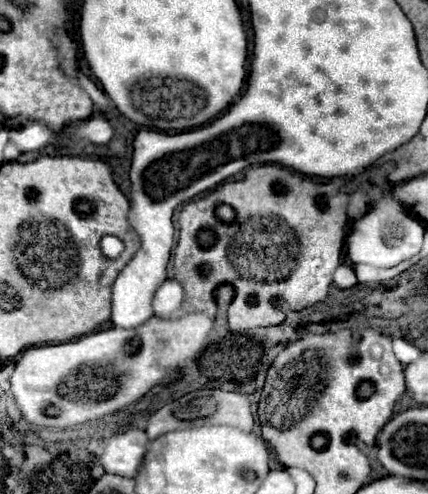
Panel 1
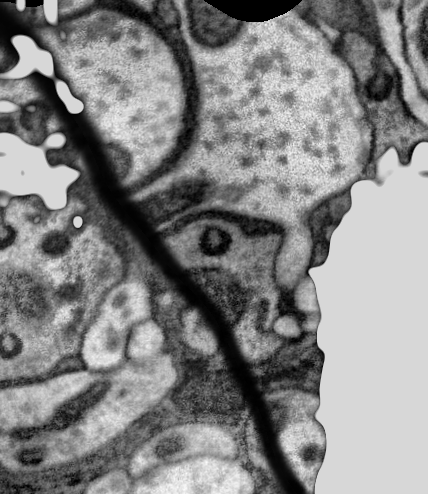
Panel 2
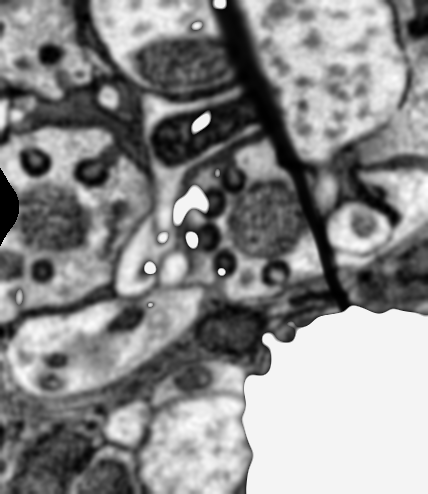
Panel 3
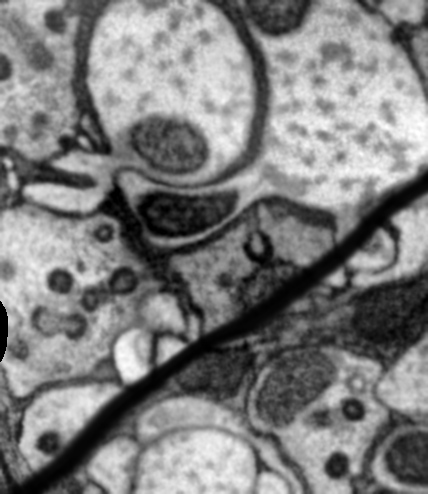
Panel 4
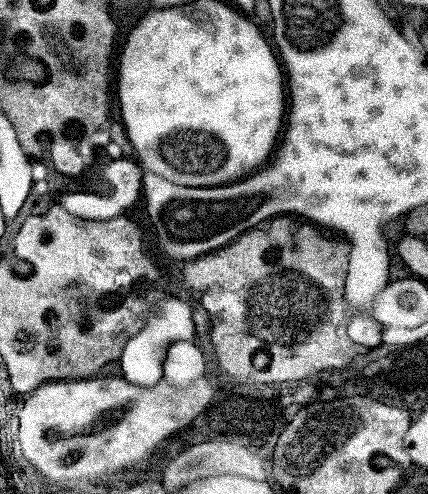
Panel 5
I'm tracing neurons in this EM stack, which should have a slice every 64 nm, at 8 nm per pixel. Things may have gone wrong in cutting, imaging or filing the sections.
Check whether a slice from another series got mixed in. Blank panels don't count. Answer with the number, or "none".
none

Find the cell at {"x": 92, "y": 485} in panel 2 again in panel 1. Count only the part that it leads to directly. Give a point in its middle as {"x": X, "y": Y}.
{"x": 122, "y": 454}

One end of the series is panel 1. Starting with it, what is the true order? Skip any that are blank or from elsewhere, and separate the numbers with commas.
1, 3, 2, 5, 4

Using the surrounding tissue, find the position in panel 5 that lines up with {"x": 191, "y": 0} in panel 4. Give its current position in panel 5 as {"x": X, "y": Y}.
{"x": 230, "y": 18}

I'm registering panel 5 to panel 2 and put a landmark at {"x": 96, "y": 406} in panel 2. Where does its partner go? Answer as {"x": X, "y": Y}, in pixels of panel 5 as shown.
{"x": 133, "y": 414}

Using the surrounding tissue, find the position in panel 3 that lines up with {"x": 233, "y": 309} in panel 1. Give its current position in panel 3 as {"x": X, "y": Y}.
{"x": 231, "y": 279}

